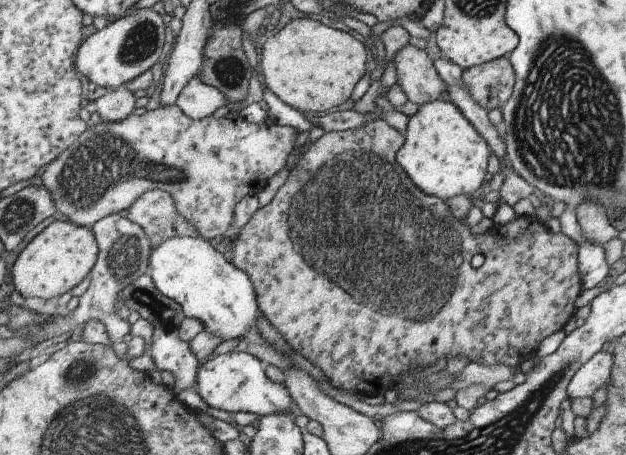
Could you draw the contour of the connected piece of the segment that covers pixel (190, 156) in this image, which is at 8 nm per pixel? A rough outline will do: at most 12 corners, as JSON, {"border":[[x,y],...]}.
{"border":[[176,103],[97,122],[37,181],[92,228],[168,191],[209,240],[297,128]]}

